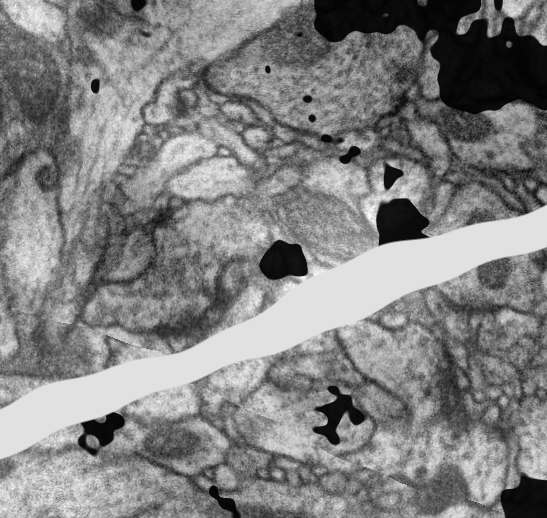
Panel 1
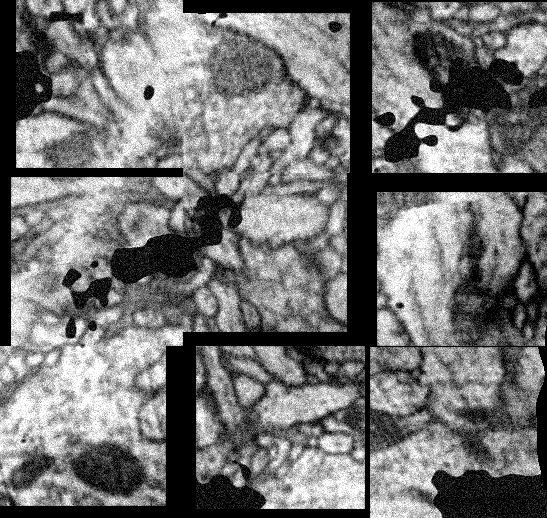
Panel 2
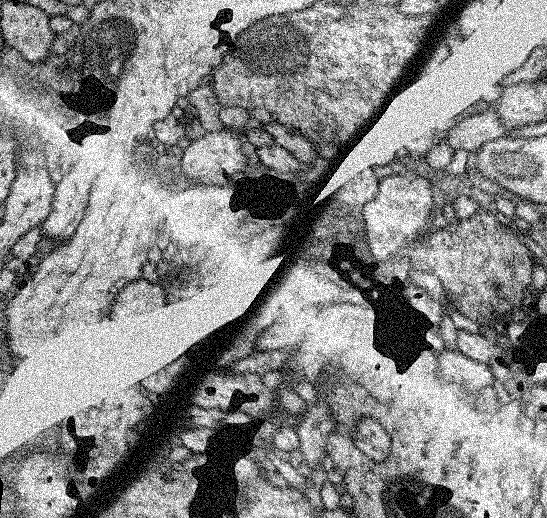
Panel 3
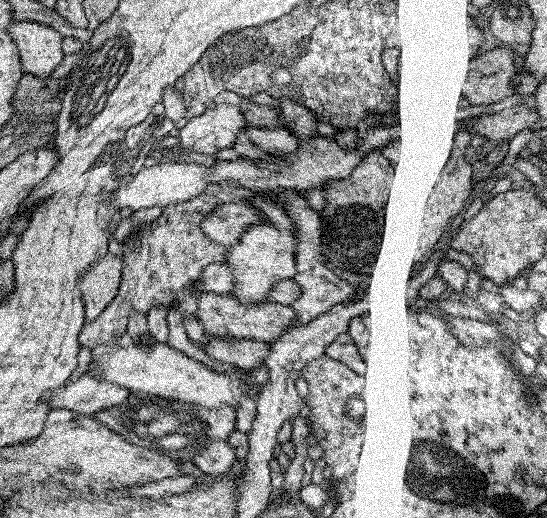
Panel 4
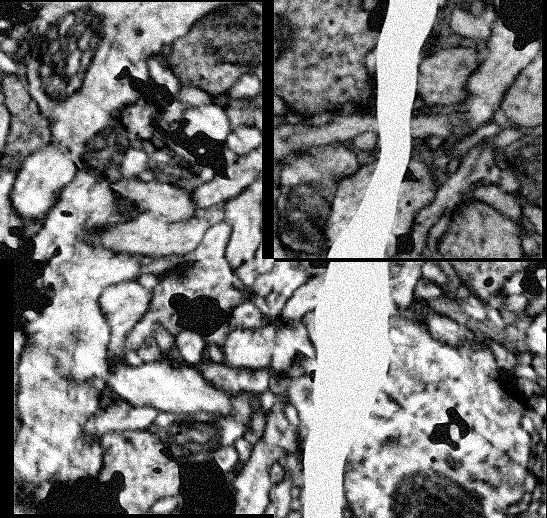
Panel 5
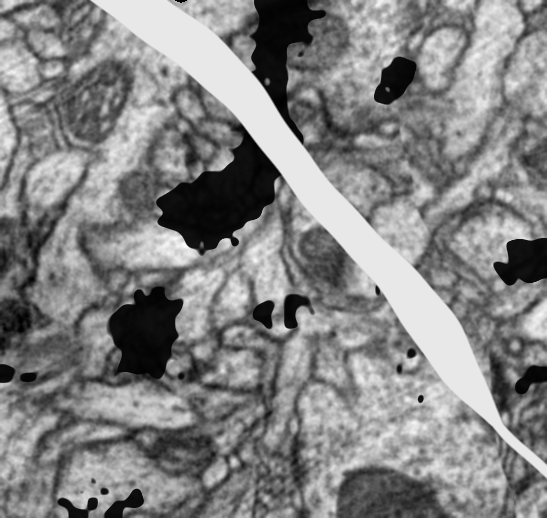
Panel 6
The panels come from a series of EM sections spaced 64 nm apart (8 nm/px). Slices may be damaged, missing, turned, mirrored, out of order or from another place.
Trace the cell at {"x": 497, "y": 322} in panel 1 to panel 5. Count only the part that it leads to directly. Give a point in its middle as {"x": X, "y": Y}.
{"x": 471, "y": 306}

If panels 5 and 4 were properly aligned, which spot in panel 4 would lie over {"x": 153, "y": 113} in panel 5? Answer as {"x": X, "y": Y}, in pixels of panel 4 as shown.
{"x": 151, "y": 128}

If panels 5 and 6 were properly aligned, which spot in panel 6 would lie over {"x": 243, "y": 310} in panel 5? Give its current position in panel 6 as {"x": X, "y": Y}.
{"x": 232, "y": 332}

